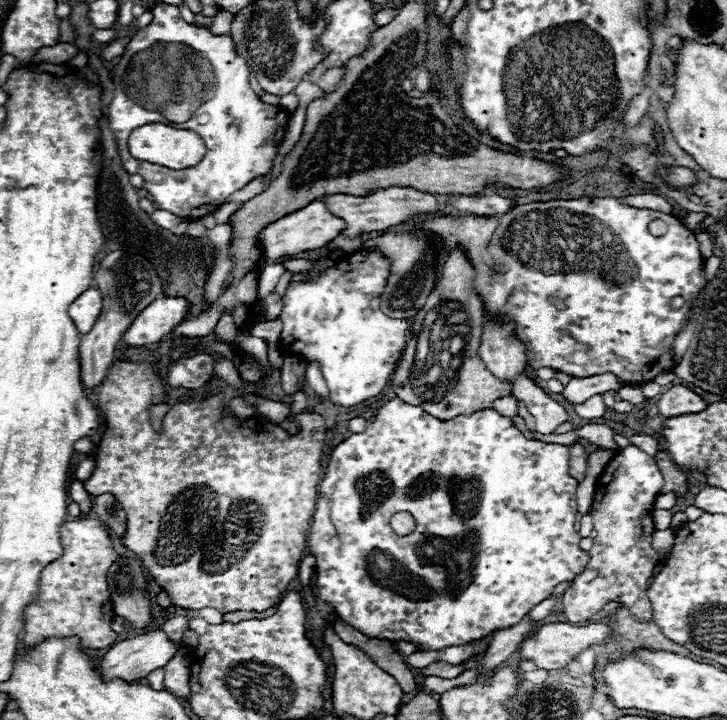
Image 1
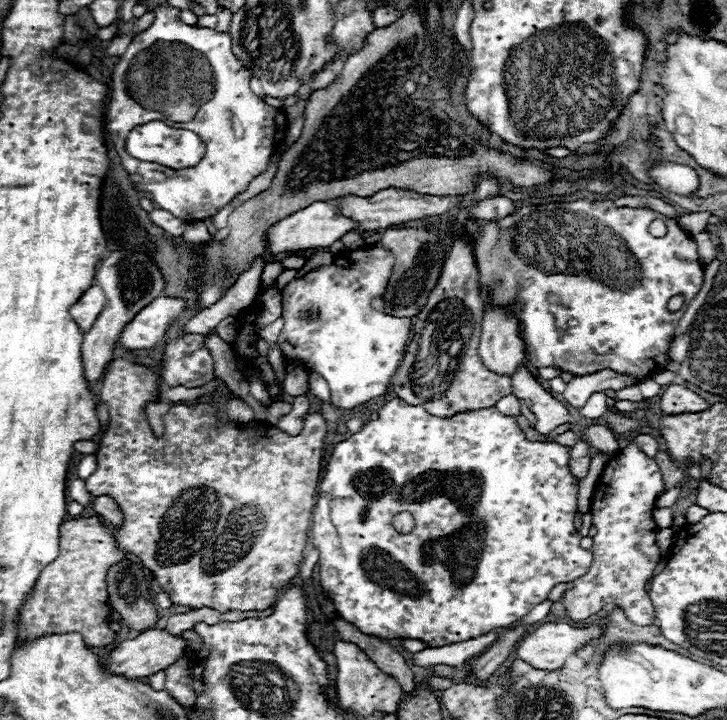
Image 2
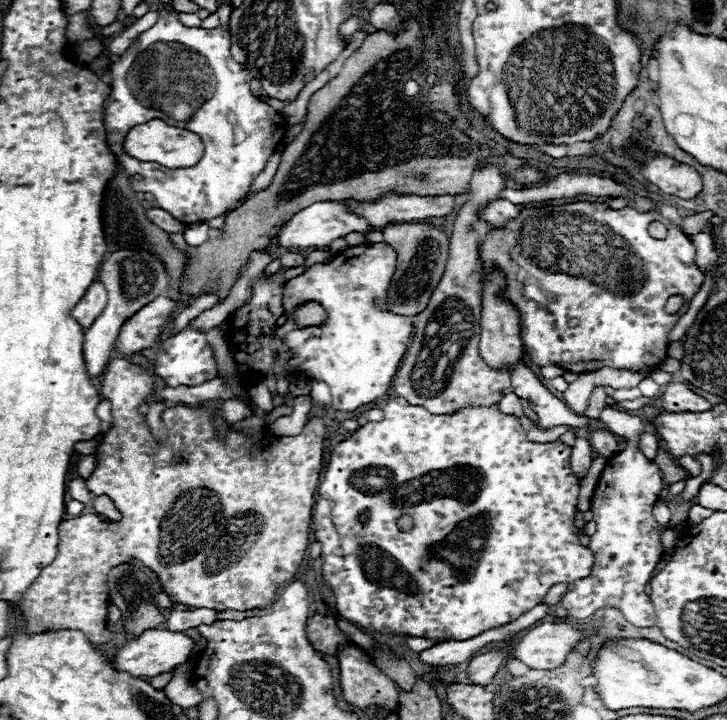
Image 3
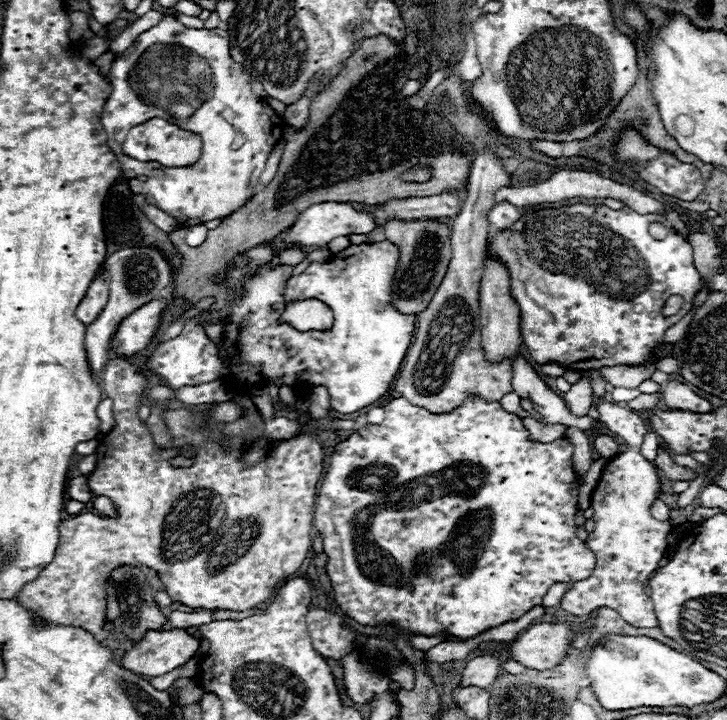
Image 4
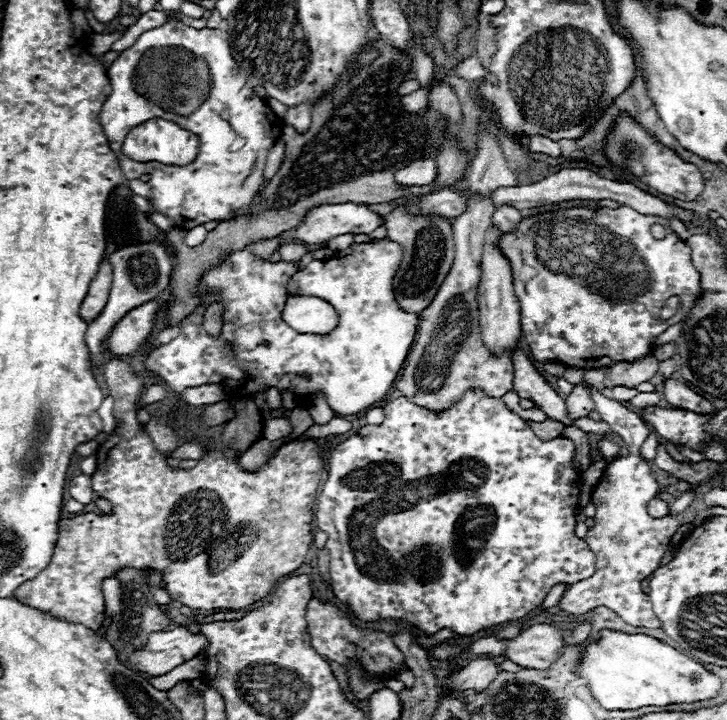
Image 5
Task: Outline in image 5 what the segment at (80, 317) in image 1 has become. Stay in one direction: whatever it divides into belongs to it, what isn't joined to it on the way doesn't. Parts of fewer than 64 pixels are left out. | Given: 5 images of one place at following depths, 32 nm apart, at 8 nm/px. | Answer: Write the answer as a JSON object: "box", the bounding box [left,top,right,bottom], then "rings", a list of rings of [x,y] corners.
{"box":[80,256,112,322],"rings":[[[104,256],[104,260],[100,262],[100,270],[94,276],[94,280],[90,282],[88,294],[80,306],[80,316],[86,322],[92,322],[104,308],[104,304],[108,302],[108,294],[110,294],[110,284],[112,284],[112,266],[108,262],[108,258]]]}

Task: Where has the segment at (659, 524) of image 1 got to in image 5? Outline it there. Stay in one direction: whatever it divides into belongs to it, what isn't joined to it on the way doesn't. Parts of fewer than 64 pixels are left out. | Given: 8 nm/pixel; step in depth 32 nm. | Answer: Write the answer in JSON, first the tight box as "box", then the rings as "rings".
{"box":[648,496,668,518],"rings":[[[654,496],[654,498],[648,502],[648,512],[650,512],[650,516],[656,516],[656,518],[668,516],[668,506],[666,506],[666,502],[664,502],[662,498]]]}

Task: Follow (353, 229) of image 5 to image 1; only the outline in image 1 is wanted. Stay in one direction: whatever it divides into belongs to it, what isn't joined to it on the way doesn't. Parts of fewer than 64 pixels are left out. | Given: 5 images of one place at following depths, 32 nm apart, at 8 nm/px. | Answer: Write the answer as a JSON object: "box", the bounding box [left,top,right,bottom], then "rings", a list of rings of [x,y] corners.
{"box":[260,202,346,262],"rings":[[[312,202],[306,208],[288,214],[276,222],[272,222],[262,234],[260,234],[260,242],[264,248],[264,256],[272,262],[278,262],[282,258],[290,258],[296,256],[300,252],[308,252],[308,250],[316,250],[322,248],[324,244],[328,244],[330,240],[334,240],[336,236],[340,236],[340,232],[346,228],[346,222],[338,216],[334,216],[332,212],[328,212],[324,202]]]}

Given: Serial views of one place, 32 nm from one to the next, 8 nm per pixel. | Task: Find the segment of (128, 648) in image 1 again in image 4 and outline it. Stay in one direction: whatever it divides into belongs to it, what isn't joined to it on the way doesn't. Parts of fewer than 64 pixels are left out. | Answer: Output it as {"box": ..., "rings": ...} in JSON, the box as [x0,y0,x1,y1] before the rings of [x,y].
{"box":[120,628,202,676],"rings":[[[182,628],[156,630],[148,632],[140,644],[136,644],[130,652],[126,652],[120,664],[124,664],[124,668],[136,674],[162,676],[186,664],[196,654],[200,644],[202,640],[190,636]]]}

